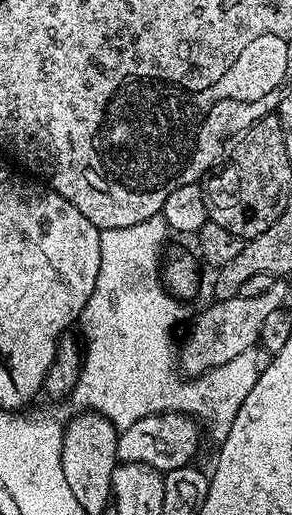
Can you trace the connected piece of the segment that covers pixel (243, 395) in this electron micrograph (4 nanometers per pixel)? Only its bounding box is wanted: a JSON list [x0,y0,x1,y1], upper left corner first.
[71,254,259,440]

